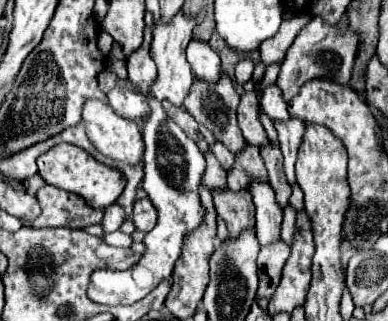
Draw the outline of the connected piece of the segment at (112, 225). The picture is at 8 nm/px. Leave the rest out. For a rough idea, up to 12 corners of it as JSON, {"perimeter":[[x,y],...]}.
{"perimeter":[[112,204],[104,214],[104,230],[116,232],[126,220],[124,208]]}

